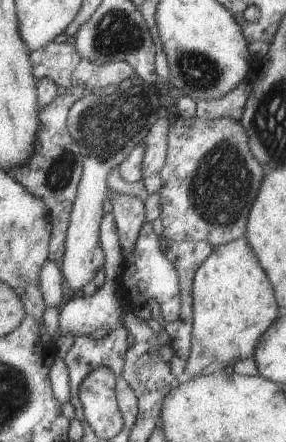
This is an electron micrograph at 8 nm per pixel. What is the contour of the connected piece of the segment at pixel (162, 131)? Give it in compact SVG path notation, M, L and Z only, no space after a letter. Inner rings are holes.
M158 118L152 125L146 140L145 156L142 164L142 171L145 177L159 175L160 170L164 167L167 156L167 139L170 131L169 123L166 118Z

